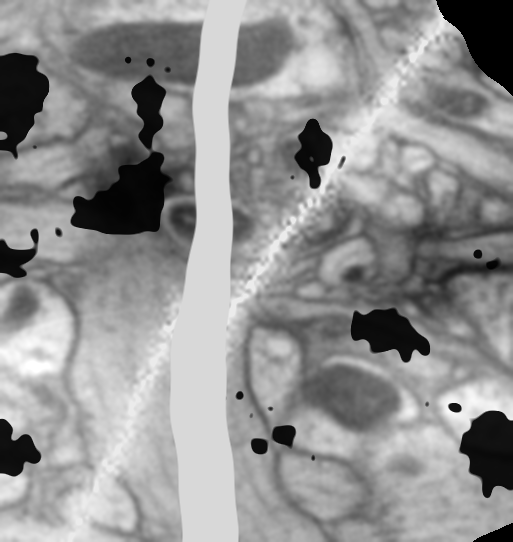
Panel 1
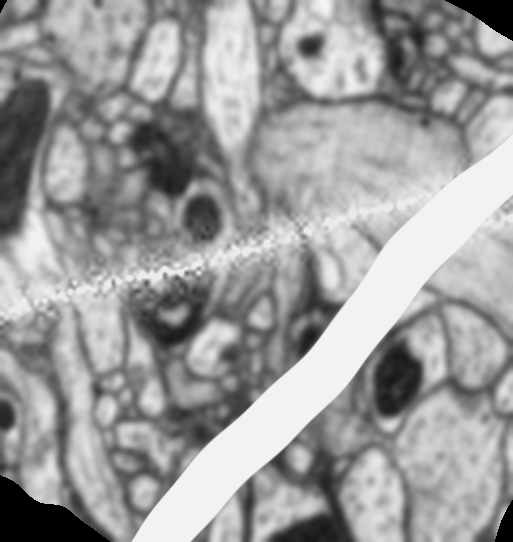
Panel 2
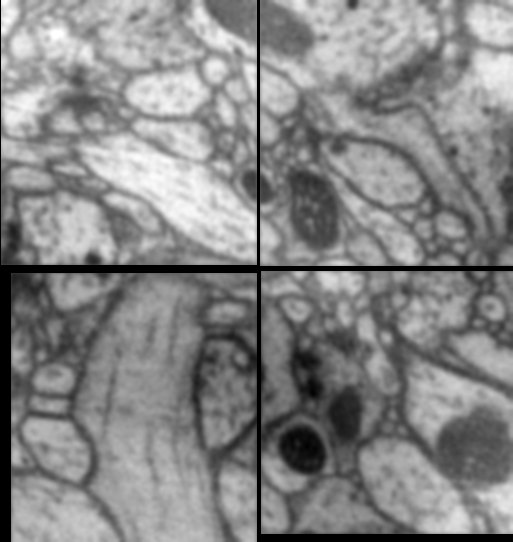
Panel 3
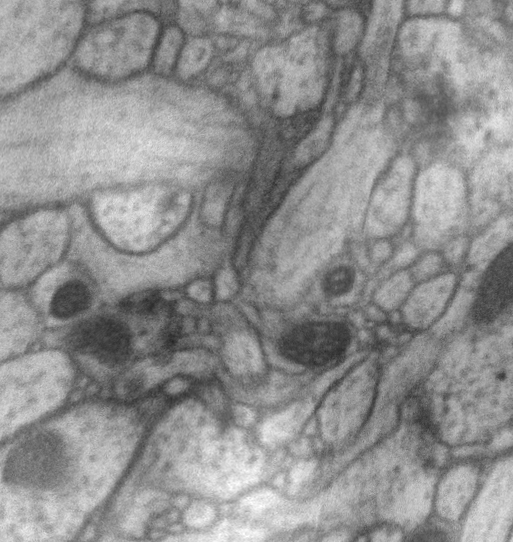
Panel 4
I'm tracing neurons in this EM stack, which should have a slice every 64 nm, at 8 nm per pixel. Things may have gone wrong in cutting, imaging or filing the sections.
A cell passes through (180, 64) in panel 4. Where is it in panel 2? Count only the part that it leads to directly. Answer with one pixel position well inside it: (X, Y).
(447, 99)

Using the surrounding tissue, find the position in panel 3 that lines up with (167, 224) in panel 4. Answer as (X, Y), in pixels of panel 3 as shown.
(234, 358)

